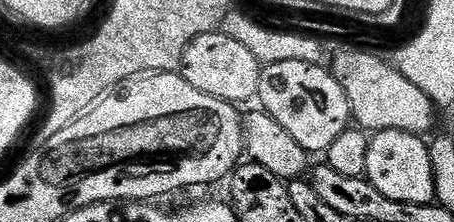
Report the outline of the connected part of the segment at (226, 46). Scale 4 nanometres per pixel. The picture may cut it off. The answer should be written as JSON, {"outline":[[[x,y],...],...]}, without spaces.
{"outline":[[[216,31],[193,39],[189,47],[185,47],[181,75],[191,86],[197,87],[197,91],[205,91],[205,95],[213,95],[213,99],[221,99],[239,107],[242,101],[250,97],[252,100],[258,94],[261,66],[253,51],[237,43],[237,39],[229,39],[229,35]]]}

